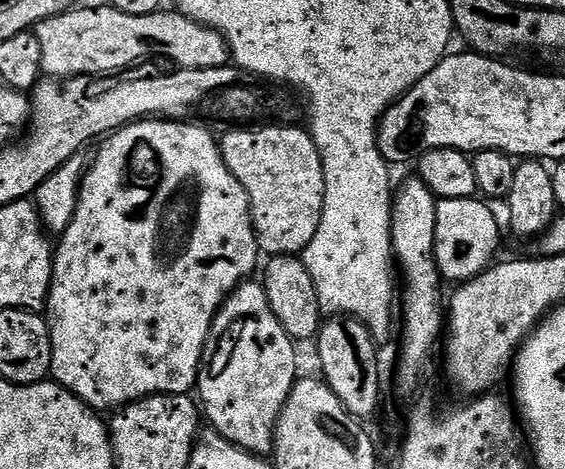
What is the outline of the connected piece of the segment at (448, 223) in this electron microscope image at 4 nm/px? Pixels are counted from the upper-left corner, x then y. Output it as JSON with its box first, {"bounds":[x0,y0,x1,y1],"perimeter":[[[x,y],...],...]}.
{"bounds":[434,198,498,282],"perimeter":[[[448,198],[436,203],[434,260],[438,271],[453,282],[476,278],[495,263],[498,252],[498,220],[491,205],[482,198]]]}

